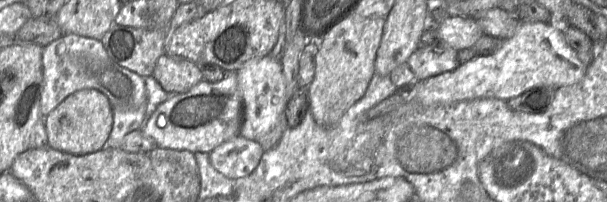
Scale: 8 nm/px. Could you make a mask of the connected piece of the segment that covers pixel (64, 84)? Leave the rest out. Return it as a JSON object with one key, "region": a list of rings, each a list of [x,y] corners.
{"region":[[[64,34],[43,47],[42,69],[40,112],[43,118],[69,95],[82,89],[100,91],[108,98],[112,108],[136,109],[147,104],[145,79],[115,63],[108,56],[101,40],[76,34]]]}

